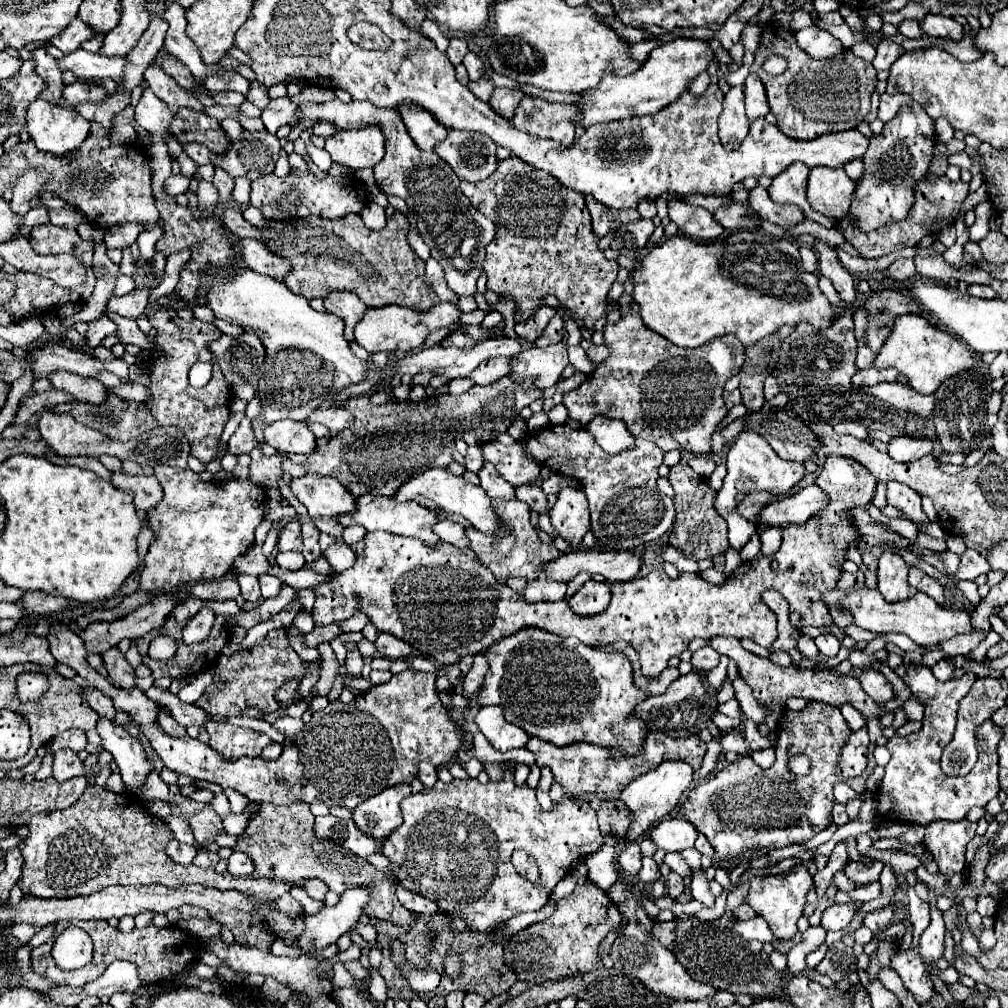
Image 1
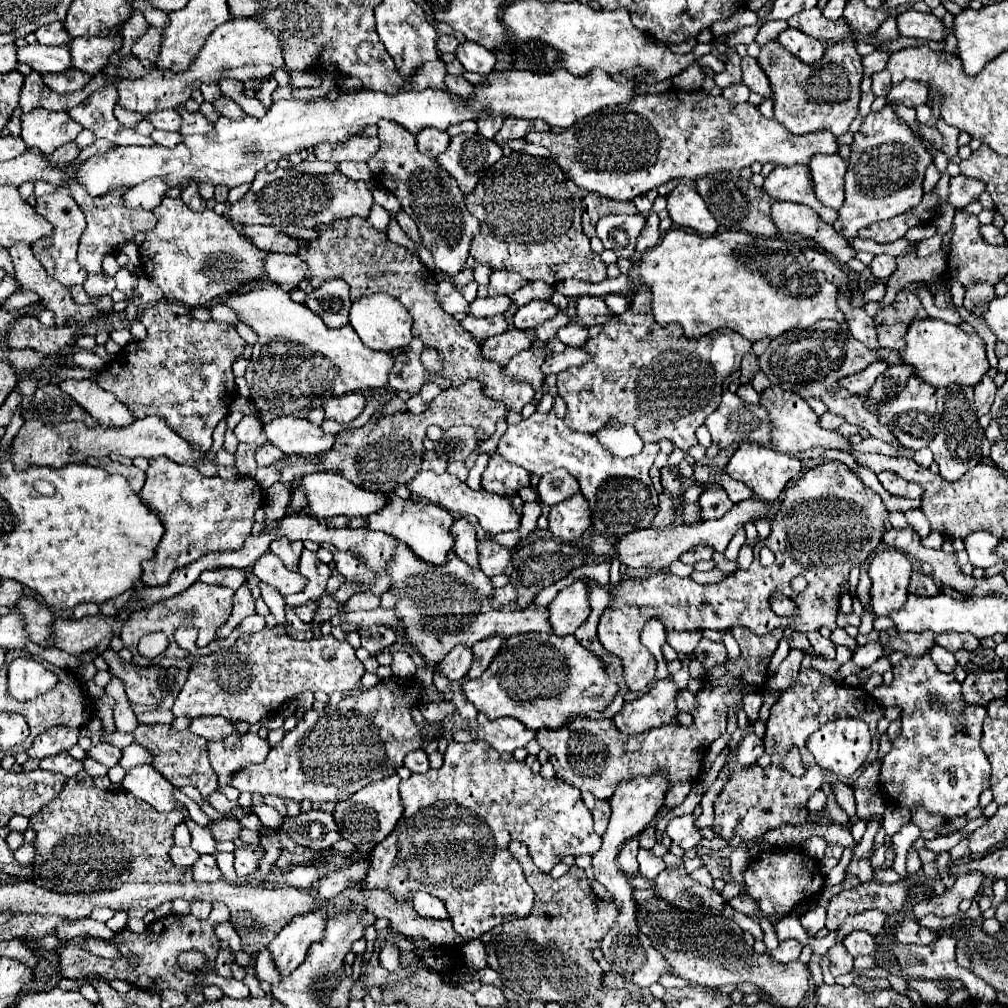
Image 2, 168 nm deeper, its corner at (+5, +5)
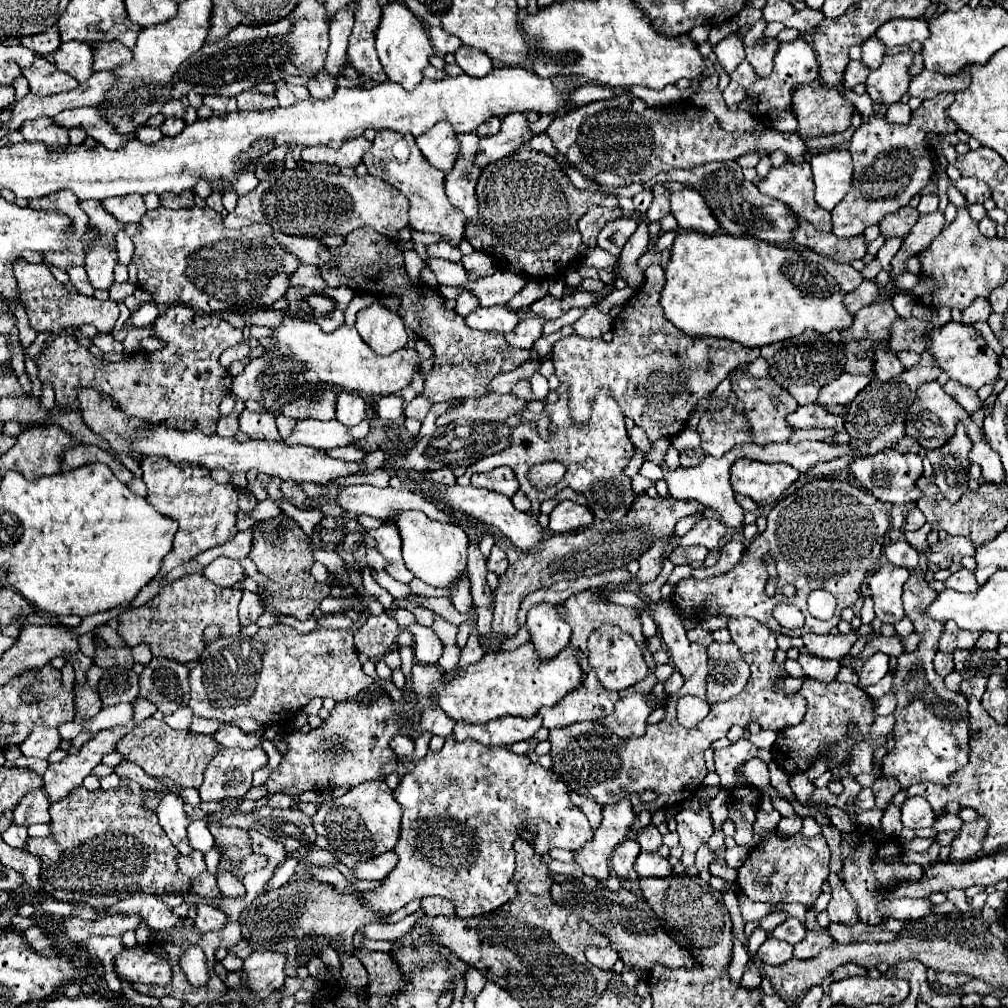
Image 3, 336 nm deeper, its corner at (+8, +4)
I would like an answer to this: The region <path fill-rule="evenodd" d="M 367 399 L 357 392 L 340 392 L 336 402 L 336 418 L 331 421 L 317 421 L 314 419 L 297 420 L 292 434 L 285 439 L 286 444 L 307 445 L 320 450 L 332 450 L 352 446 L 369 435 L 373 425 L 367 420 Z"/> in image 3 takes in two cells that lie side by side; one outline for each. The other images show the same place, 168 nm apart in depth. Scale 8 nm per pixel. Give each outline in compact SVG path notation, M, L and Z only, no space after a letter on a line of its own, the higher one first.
M340 392L336 402L336 418L343 425L358 425L367 419L367 399L357 392Z
M337 419L317 421L297 420L292 434L285 439L286 444L307 445L320 450L332 450L352 446L369 435L372 421L363 419L358 425L343 425Z

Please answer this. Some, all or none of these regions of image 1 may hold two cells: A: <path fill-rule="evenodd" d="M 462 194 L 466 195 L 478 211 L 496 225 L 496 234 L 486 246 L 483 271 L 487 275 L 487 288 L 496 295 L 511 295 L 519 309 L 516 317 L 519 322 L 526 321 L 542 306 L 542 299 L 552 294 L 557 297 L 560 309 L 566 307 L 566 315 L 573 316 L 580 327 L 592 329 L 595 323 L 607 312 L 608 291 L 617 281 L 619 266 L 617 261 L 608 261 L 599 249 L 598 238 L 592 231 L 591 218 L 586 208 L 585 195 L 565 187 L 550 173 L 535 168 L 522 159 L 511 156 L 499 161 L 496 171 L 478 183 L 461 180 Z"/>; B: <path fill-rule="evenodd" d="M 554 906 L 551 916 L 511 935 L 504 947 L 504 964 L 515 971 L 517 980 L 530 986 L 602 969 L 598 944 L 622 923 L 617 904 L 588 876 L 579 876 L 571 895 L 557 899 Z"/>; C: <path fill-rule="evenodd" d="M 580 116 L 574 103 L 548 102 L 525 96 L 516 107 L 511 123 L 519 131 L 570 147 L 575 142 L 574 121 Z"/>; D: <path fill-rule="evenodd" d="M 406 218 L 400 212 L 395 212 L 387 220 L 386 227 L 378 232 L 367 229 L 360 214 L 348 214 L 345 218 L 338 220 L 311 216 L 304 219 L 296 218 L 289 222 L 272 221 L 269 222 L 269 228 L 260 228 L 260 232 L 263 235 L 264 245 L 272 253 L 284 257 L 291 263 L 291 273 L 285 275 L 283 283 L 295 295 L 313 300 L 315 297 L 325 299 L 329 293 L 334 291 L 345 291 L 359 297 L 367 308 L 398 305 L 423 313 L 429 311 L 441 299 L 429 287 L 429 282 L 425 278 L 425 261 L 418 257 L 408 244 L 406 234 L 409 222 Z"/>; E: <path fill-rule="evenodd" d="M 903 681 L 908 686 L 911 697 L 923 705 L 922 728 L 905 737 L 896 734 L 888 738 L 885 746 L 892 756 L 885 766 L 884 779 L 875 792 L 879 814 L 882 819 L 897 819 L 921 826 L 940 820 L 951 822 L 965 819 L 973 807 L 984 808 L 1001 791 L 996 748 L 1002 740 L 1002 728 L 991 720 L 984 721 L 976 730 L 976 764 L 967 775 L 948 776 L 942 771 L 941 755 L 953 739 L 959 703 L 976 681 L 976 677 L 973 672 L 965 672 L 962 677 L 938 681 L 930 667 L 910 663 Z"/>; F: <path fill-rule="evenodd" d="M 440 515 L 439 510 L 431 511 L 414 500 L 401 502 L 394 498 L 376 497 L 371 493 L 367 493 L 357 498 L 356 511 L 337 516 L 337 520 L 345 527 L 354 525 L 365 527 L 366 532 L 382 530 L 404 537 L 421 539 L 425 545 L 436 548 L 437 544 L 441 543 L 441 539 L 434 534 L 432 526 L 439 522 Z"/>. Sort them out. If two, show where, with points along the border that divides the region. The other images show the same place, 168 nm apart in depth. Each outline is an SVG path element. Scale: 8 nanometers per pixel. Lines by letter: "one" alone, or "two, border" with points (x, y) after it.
A: one
B: one
C: one
D: one
E: one
F: one

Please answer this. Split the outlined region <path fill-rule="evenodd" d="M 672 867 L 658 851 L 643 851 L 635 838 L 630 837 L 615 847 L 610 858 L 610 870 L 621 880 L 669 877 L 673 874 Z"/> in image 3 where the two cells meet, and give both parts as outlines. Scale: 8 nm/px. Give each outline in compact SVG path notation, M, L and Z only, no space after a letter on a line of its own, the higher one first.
M628 837L615 847L610 858L610 870L621 880L637 881L638 873L634 864L640 854L640 845L635 838Z
M640 850L634 867L639 878L664 878L673 874L673 866L668 862L668 859L661 857L658 851Z

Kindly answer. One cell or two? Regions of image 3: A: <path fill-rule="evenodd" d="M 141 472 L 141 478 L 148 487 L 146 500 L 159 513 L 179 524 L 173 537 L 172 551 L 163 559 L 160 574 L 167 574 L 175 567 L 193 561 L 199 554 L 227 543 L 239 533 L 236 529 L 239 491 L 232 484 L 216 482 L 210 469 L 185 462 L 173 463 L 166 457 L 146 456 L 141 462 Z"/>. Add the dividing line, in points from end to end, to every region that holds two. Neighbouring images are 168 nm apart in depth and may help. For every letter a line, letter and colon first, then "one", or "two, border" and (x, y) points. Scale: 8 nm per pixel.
A: one

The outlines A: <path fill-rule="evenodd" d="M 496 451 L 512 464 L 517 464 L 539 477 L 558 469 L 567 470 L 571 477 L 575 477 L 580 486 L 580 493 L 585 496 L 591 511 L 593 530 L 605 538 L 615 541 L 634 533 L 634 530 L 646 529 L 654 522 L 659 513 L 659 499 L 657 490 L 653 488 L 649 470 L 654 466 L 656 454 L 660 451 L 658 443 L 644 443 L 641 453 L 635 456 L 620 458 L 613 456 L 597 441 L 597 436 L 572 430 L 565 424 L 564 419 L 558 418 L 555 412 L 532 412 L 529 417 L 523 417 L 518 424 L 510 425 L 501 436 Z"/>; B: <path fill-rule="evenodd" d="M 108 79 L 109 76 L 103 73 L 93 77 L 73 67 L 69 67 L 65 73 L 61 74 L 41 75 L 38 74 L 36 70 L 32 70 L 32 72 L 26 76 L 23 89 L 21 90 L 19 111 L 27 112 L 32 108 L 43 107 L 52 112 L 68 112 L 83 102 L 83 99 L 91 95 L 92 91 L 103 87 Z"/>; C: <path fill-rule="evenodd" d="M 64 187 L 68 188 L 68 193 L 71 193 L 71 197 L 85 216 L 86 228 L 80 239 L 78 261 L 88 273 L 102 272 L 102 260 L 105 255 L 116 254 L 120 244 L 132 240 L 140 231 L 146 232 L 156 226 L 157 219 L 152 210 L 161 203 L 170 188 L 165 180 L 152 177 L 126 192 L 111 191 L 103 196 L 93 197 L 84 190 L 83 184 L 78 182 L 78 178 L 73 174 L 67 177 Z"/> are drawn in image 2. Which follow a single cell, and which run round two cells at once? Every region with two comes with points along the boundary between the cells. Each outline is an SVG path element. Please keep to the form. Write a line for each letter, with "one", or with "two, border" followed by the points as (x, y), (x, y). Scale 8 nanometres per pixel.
A: one
B: two, border (42, 75), (42, 80), (49, 88), (63, 94), (81, 90), (93, 77)
C: two, border (125, 192), (122, 199), (126, 205), (131, 207), (139, 206), (151, 211)

